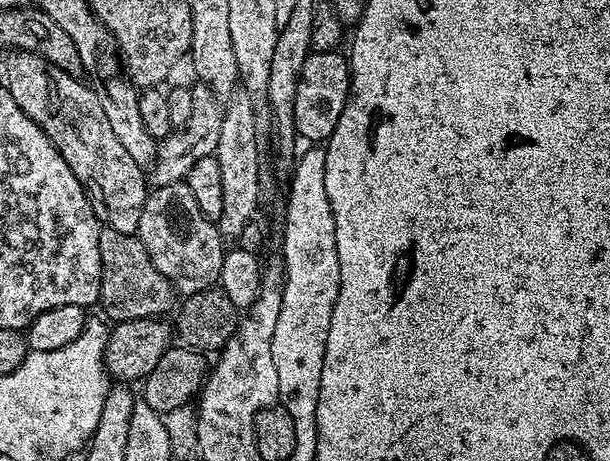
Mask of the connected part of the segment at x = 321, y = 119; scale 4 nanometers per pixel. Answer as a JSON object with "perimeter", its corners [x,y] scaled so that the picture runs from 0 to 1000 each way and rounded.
{"perimeter":[[[556,108],[508,113],[490,158],[485,210],[482,217],[484,275],[487,291],[508,310],[539,304],[556,267],[557,245],[572,215],[574,145],[572,130]]]}

